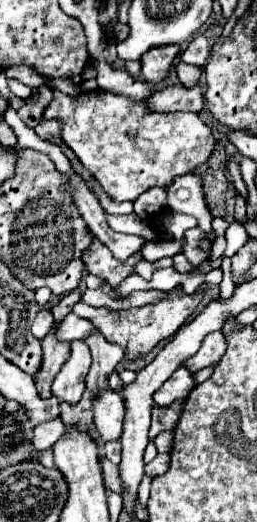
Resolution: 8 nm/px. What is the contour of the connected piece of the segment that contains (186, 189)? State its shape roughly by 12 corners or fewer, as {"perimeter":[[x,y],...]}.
{"perimeter":[[177,176],[167,188],[169,208],[189,214],[211,232],[203,178]]}

